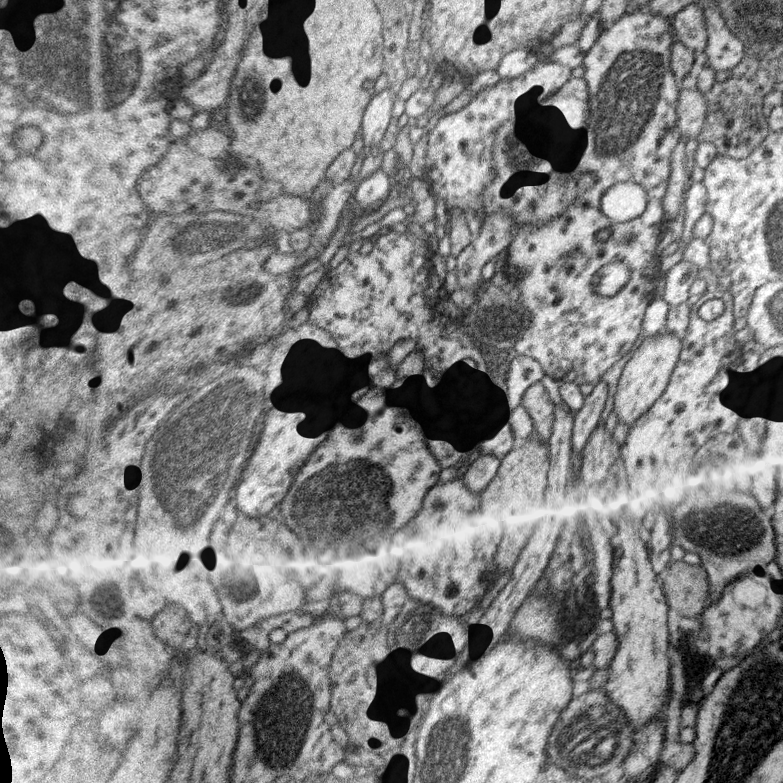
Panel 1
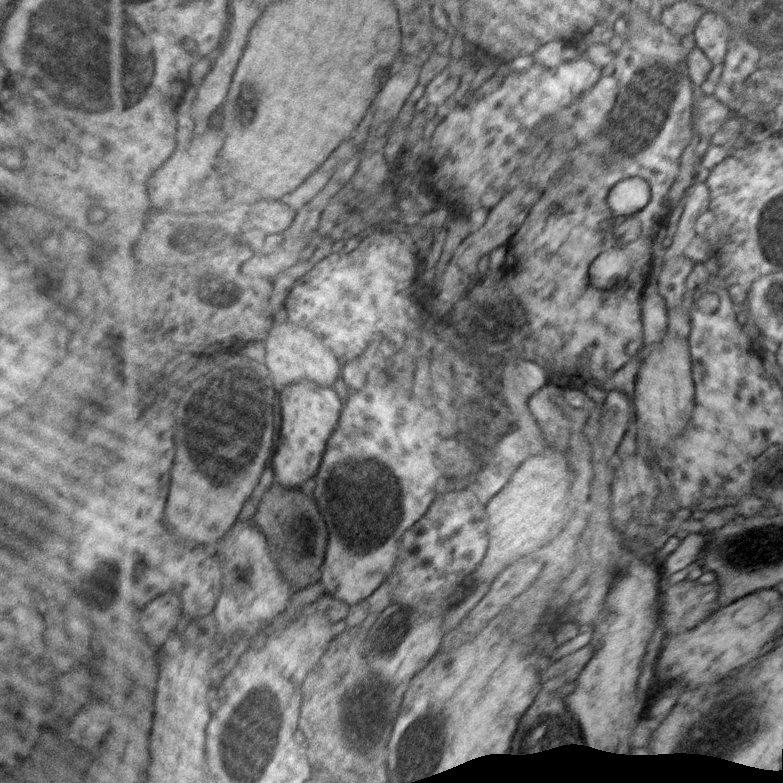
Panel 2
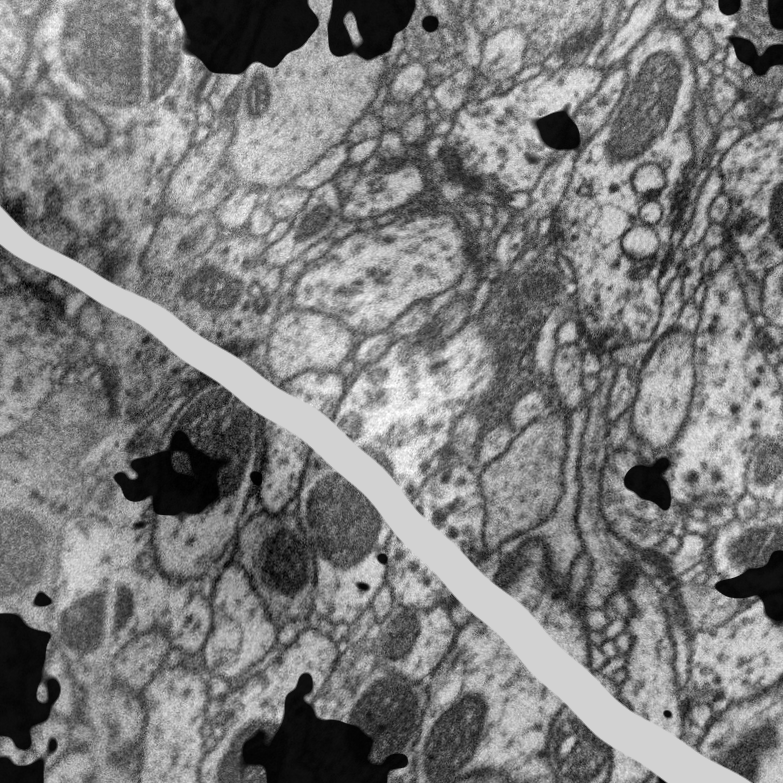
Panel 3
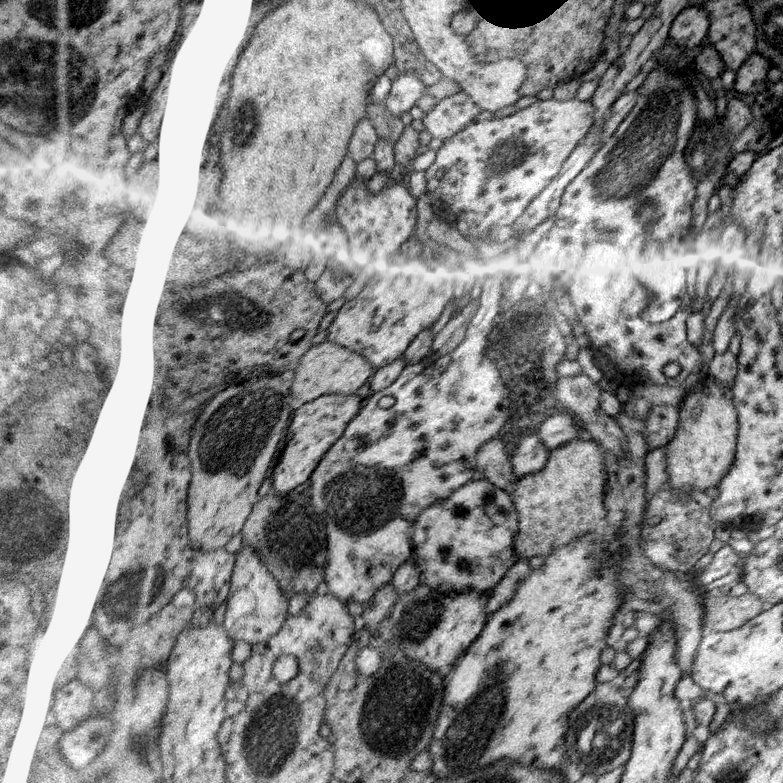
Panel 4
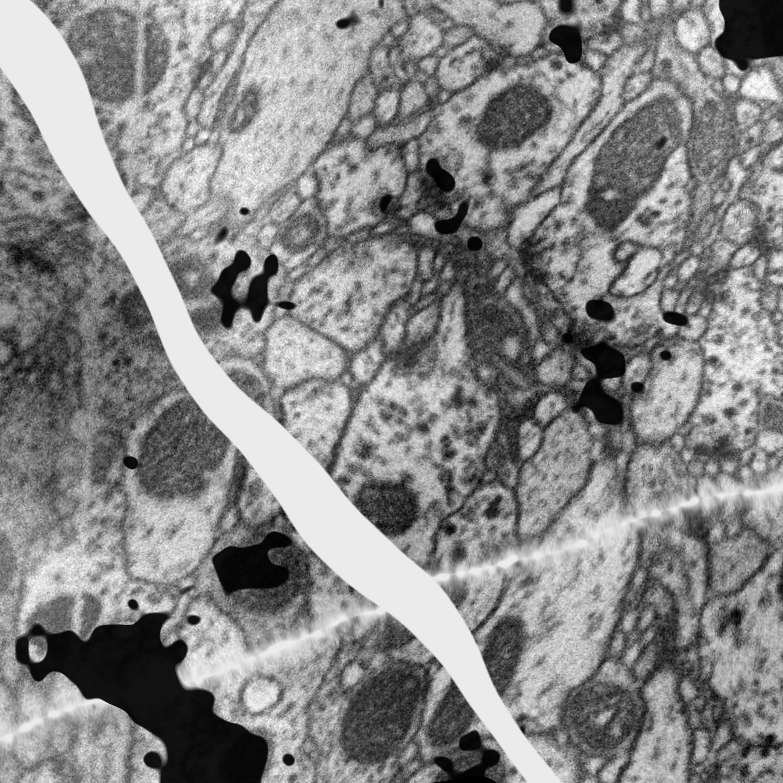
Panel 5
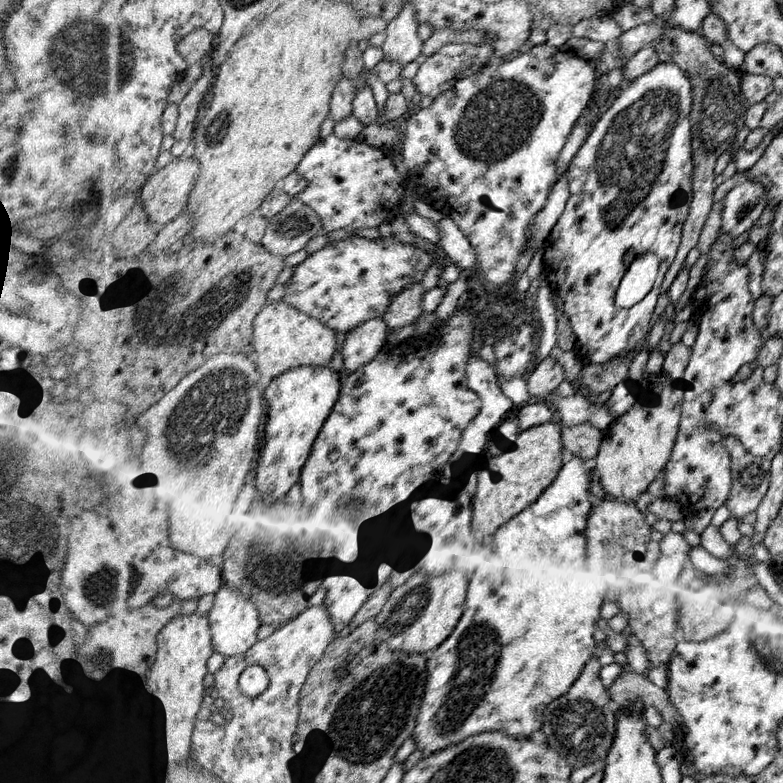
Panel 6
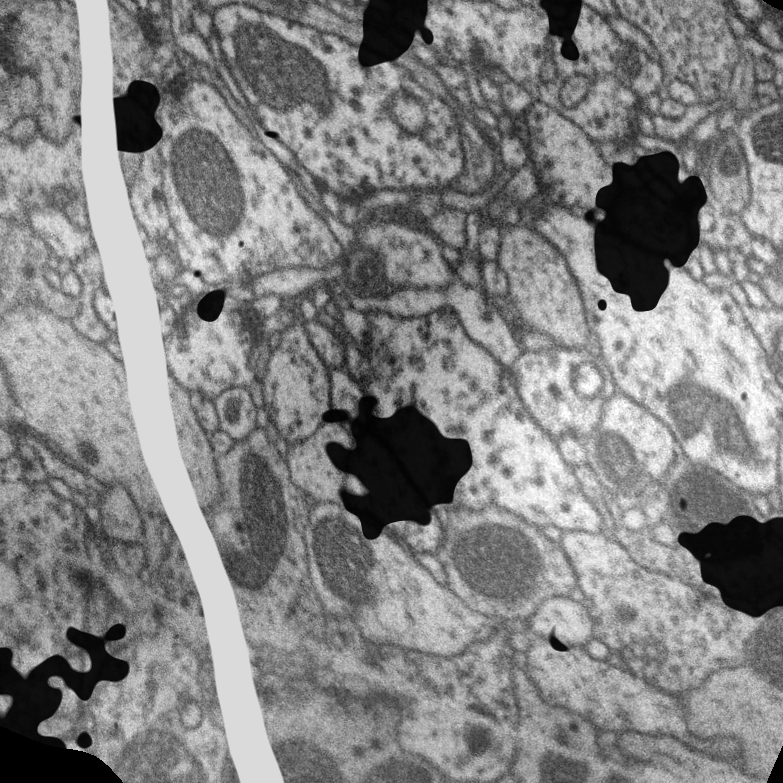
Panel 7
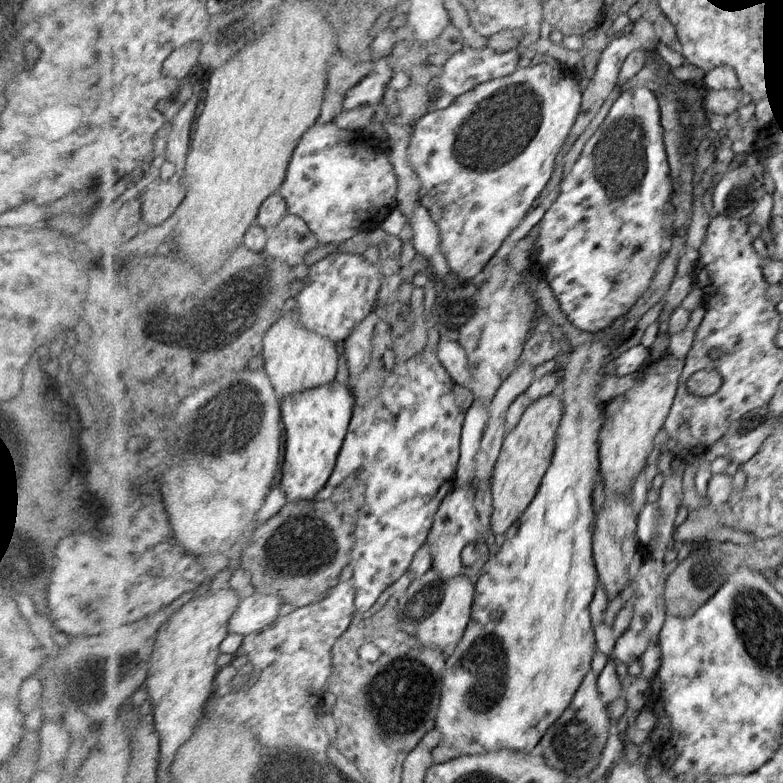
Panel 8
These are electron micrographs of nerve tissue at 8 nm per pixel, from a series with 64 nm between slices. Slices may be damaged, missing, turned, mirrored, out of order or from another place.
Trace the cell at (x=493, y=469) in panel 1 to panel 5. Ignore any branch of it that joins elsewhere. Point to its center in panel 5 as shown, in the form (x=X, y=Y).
(x=530, y=434)

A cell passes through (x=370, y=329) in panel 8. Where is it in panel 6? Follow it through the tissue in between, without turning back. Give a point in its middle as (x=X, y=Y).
(x=366, y=344)

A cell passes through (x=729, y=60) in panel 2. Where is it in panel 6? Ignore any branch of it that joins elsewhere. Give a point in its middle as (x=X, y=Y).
(x=767, y=60)

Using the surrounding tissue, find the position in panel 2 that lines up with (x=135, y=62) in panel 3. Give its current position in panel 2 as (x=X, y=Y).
(x=104, y=70)

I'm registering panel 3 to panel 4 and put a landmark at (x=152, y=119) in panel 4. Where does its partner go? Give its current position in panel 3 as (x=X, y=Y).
(x=219, y=97)

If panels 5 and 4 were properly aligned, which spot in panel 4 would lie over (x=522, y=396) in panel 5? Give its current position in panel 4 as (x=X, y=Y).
(x=536, y=405)

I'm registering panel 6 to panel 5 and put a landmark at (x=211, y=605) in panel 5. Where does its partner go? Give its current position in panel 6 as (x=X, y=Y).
(x=238, y=584)

